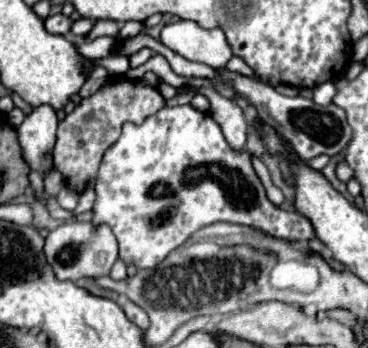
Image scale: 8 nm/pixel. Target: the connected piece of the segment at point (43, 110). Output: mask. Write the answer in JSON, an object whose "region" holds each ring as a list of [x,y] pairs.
{"region":[[[43,104],[33,108],[33,112],[17,128],[17,138],[25,162],[29,168],[41,172],[43,176],[51,170],[51,150],[55,144],[57,122],[57,110],[49,104]]]}

